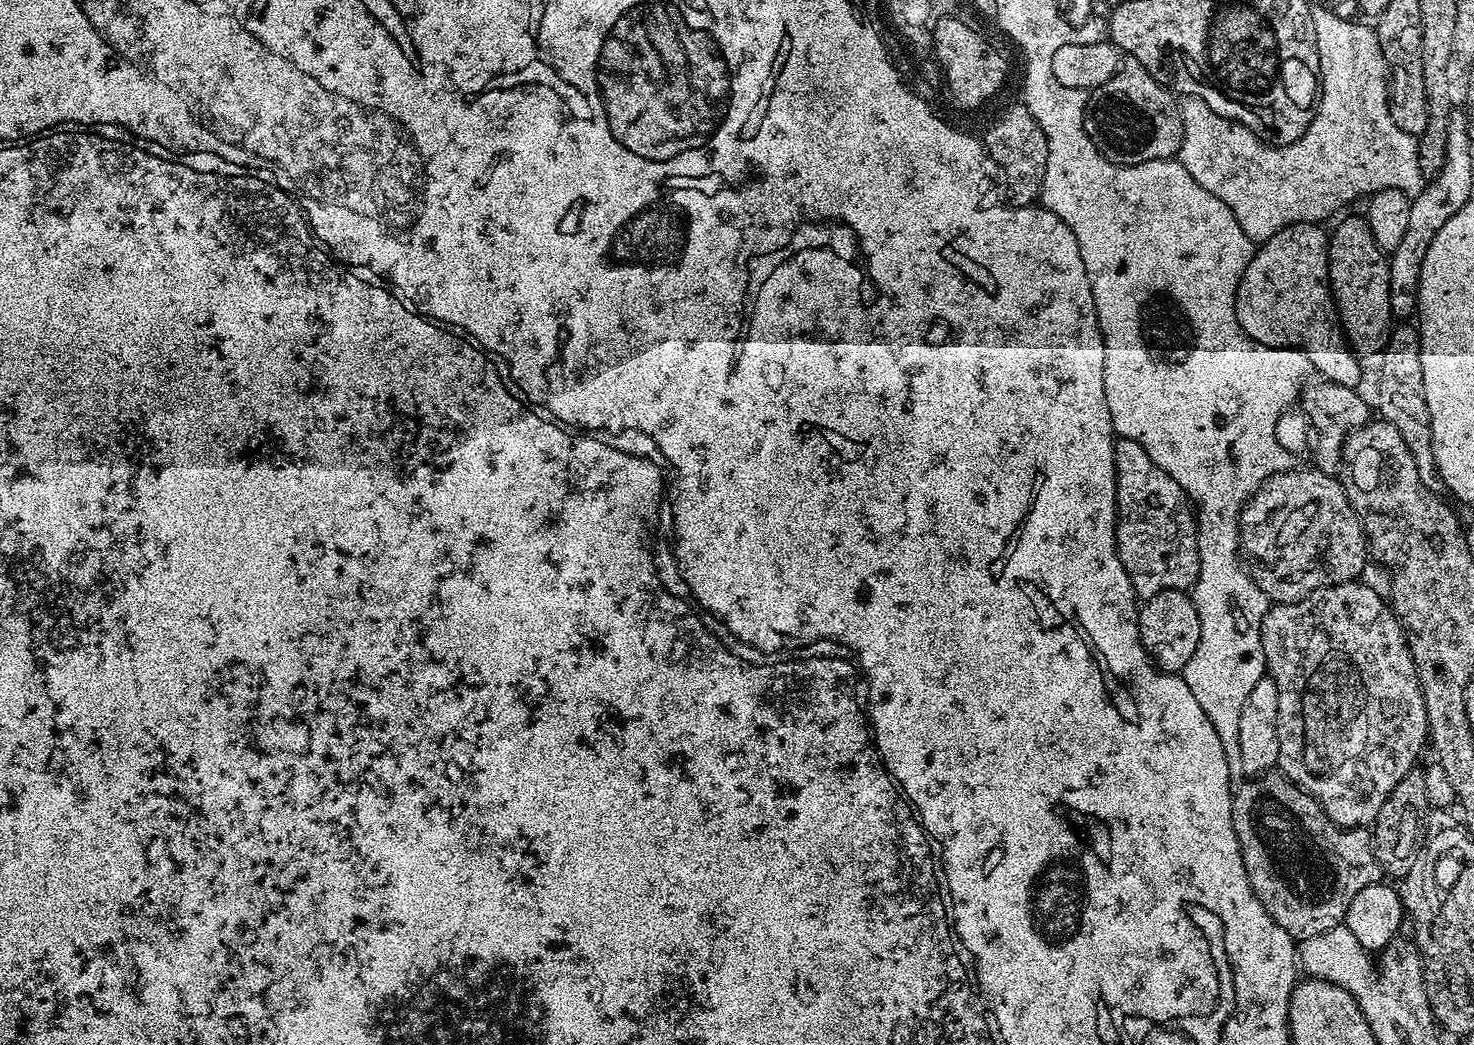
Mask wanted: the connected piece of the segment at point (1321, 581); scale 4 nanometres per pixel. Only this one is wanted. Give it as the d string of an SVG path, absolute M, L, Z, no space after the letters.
M1293 467L1286 472L1275 472L1264 481L1264 485L1248 499L1240 512L1240 551L1246 561L1248 573L1252 576L1254 583L1260 587L1269 598L1269 601L1277 604L1289 604L1295 600L1300 600L1306 594L1310 594L1319 588L1334 586L1335 584L1351 584L1357 579L1356 576L1364 568L1364 563L1369 563L1370 553L1368 550L1368 539L1364 537L1364 528L1360 525L1358 514L1350 506L1350 502L1344 493L1344 485L1336 476L1327 476L1325 472L1317 470L1315 467L1308 468Z

